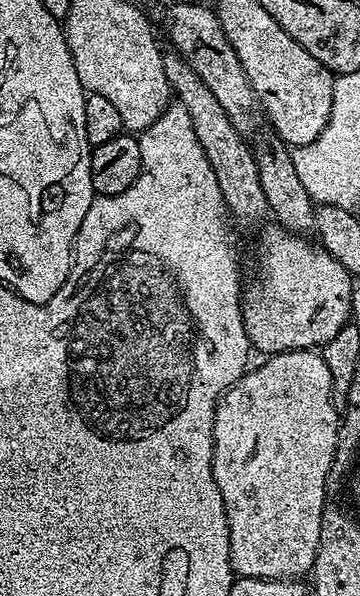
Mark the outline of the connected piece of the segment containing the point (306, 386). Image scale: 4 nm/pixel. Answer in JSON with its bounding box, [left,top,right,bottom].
[213,349,339,580]

